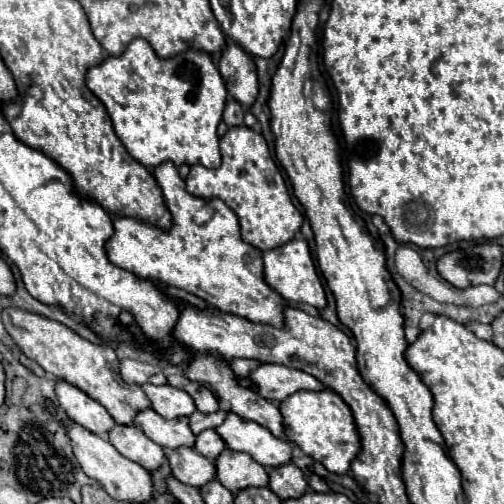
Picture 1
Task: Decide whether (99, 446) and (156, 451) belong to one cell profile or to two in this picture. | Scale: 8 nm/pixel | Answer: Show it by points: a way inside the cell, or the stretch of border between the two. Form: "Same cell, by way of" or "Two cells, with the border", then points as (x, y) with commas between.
Two cells, with the border (106, 436), (112, 443), (112, 446), (122, 456), (137, 462), (151, 473)

